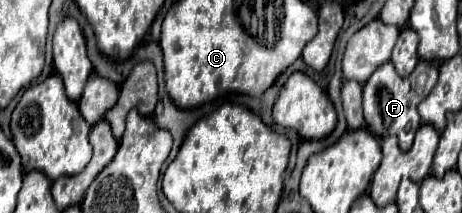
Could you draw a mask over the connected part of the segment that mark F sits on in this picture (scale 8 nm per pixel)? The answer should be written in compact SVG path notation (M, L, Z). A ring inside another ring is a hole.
M421 60L407 78L401 78L391 62L377 66L377 70L363 84L363 112L367 128L381 138L395 134L399 138L401 148L409 150L413 136L421 126L417 104L433 90L435 84L437 84L437 64L431 60Z

